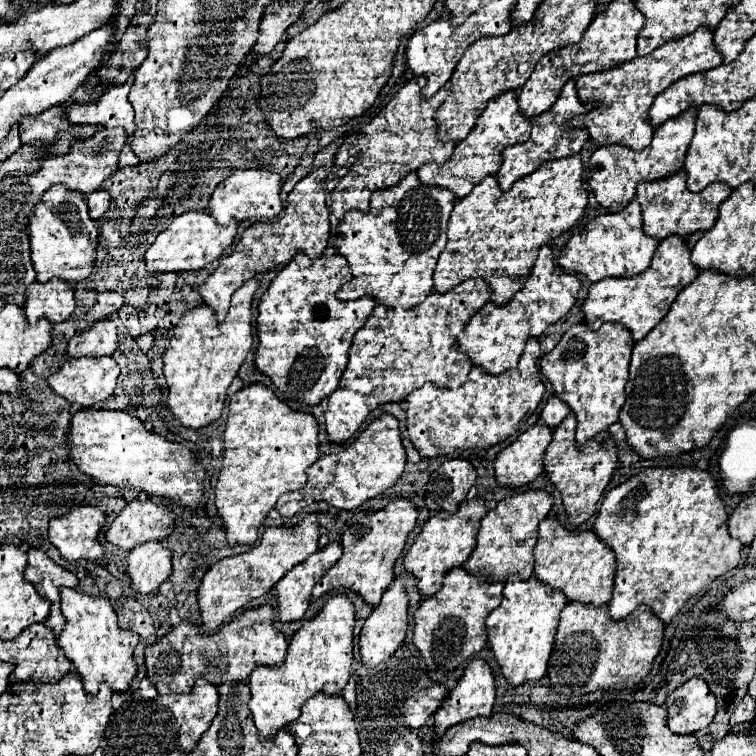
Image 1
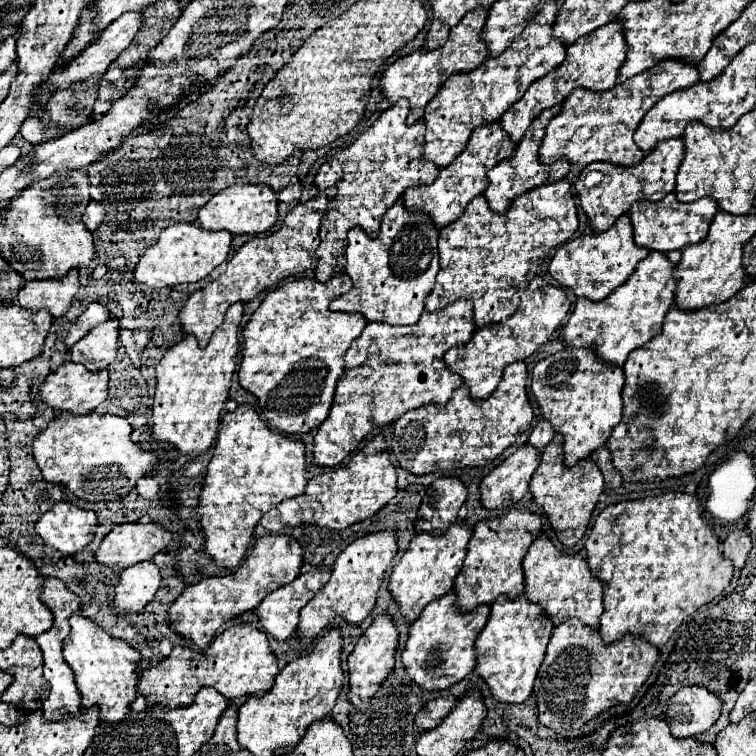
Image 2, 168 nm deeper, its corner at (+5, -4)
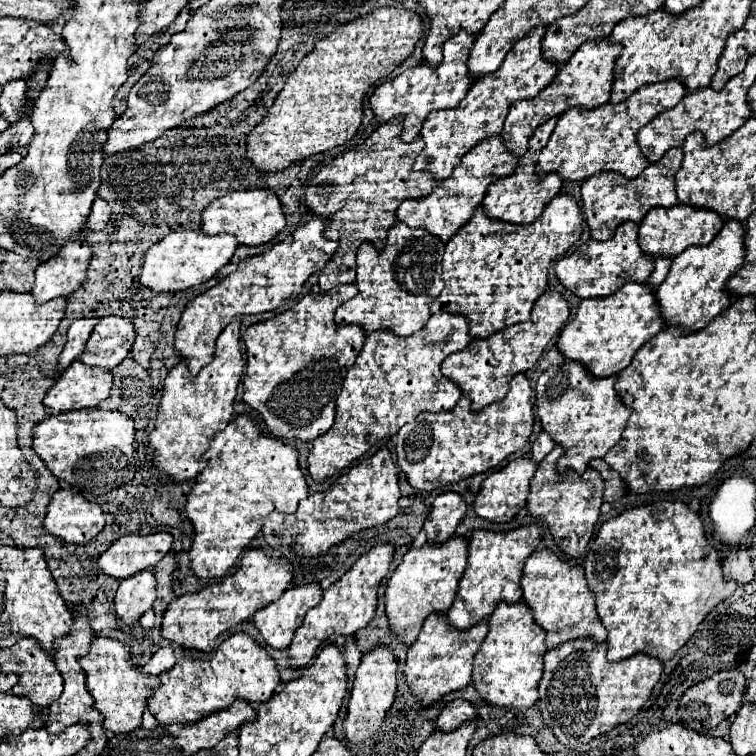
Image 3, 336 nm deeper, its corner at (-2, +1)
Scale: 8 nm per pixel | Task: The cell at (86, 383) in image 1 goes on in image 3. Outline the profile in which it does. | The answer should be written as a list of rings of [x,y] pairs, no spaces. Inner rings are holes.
[[[74,361],[52,385],[44,405],[54,413],[98,407],[112,389],[112,373]]]

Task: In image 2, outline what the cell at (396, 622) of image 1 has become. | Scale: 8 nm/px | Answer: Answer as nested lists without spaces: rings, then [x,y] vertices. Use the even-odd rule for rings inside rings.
[[[379,614],[361,634],[359,642],[355,644],[355,650],[347,658],[349,664],[349,700],[359,708],[365,710],[369,706],[369,698],[377,692],[379,684],[391,674],[395,666],[395,652],[399,644],[399,630],[395,626],[395,620],[389,614]]]

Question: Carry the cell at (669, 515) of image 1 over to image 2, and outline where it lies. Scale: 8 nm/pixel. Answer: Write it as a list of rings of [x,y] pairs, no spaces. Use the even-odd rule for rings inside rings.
[[[667,492],[607,506],[595,518],[585,542],[585,556],[591,572],[603,580],[605,610],[599,620],[599,634],[605,644],[611,644],[625,632],[631,632],[643,636],[653,646],[663,648],[673,630],[699,606],[719,596],[733,576],[733,562],[721,556],[719,538],[705,522],[699,498],[687,492]]]

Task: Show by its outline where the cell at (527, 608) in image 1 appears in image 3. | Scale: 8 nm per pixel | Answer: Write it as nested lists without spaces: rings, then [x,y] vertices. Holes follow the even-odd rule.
[[[520,601],[516,605],[500,603],[488,619],[488,635],[474,655],[472,685],[488,705],[528,709],[538,701],[538,681],[542,675],[544,629],[534,623],[530,609]]]

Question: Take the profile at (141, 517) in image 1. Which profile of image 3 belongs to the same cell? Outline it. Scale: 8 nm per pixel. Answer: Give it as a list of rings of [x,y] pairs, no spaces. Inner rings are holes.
[[[170,533],[154,535],[124,535],[114,541],[98,559],[98,567],[104,575],[114,579],[128,579],[144,569],[152,569],[172,545]]]

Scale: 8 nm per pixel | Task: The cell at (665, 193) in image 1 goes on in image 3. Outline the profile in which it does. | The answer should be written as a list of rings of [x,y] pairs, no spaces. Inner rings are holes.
[[[682,203],[668,207],[668,209],[656,207],[656,209],[650,209],[648,215],[644,217],[644,221],[640,223],[638,243],[640,243],[642,253],[650,259],[676,257],[690,245],[700,245],[700,247],[708,245],[716,237],[716,233],[720,233],[722,227],[724,227],[724,219],[720,219],[720,215],[716,215],[714,211],[708,211],[708,209],[688,207]]]

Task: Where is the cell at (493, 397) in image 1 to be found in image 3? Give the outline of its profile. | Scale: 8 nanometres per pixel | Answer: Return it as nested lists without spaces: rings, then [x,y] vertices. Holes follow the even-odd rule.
[[[518,373],[510,381],[508,395],[478,413],[470,411],[470,399],[466,399],[466,395],[456,403],[452,411],[420,413],[412,423],[406,423],[398,431],[398,467],[408,477],[408,483],[420,491],[434,491],[442,485],[458,483],[466,477],[498,467],[498,463],[508,455],[520,451],[532,433],[534,411],[530,397],[530,383],[526,375]]]

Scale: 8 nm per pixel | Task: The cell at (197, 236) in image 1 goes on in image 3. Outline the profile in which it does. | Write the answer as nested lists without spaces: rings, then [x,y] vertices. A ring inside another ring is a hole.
[[[176,231],[168,233],[162,241],[154,243],[144,257],[140,283],[148,287],[154,293],[172,293],[172,291],[184,291],[194,285],[200,285],[208,279],[212,279],[234,255],[238,243],[232,239],[232,235],[204,235],[202,231]]]

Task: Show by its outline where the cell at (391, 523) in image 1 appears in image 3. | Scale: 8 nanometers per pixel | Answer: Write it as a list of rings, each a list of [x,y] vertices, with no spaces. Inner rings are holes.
[[[378,545],[374,549],[370,549],[366,555],[362,555],[354,567],[344,573],[336,583],[332,583],[326,591],[322,601],[310,609],[306,613],[304,623],[298,627],[298,631],[294,633],[294,639],[288,647],[288,657],[290,657],[290,667],[292,669],[300,669],[300,667],[308,667],[310,661],[314,659],[318,647],[332,635],[352,635],[358,629],[366,627],[370,623],[370,619],[374,617],[376,611],[376,601],[378,601],[378,587],[380,581],[386,577],[390,563],[394,557],[394,547],[392,545]]]

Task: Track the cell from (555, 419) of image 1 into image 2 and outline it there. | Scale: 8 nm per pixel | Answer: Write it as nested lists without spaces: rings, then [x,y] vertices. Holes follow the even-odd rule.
[[[541,418],[541,420],[537,422],[537,426],[533,428],[531,436],[529,436],[529,444],[535,446],[535,448],[545,448],[545,446],[551,442],[553,436],[555,436],[553,426],[551,426],[545,418]]]

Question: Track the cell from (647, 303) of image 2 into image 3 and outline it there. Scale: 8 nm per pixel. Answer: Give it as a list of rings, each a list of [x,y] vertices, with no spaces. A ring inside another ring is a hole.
[[[626,283],[610,297],[584,299],[574,319],[560,331],[556,347],[564,359],[578,361],[588,369],[592,377],[604,379],[618,375],[624,367],[628,367],[634,353],[658,331],[662,331],[662,327],[664,321],[648,285]]]

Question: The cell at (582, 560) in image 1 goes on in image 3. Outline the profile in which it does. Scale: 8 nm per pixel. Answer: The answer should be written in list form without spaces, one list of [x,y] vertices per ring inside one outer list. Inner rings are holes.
[[[538,547],[526,559],[522,575],[522,599],[532,609],[534,621],[546,631],[546,649],[556,649],[560,643],[580,637],[590,637],[594,643],[606,641],[608,631],[596,613],[594,593],[588,589],[584,569],[570,567],[546,547]]]

